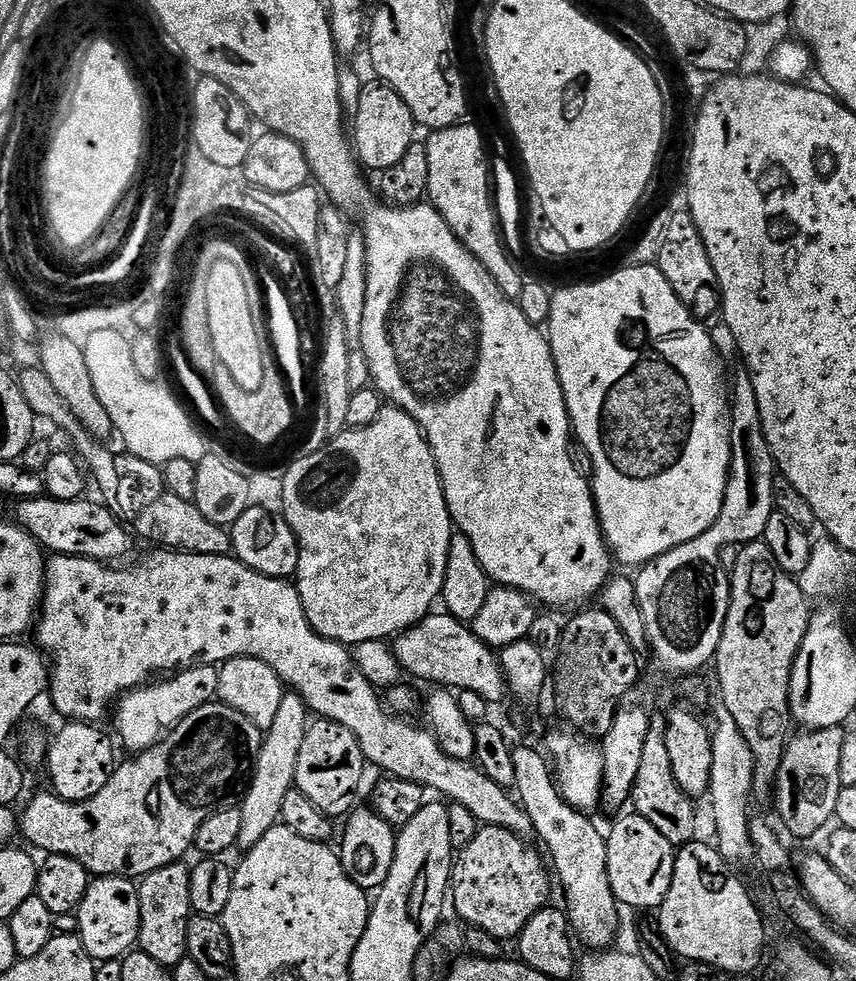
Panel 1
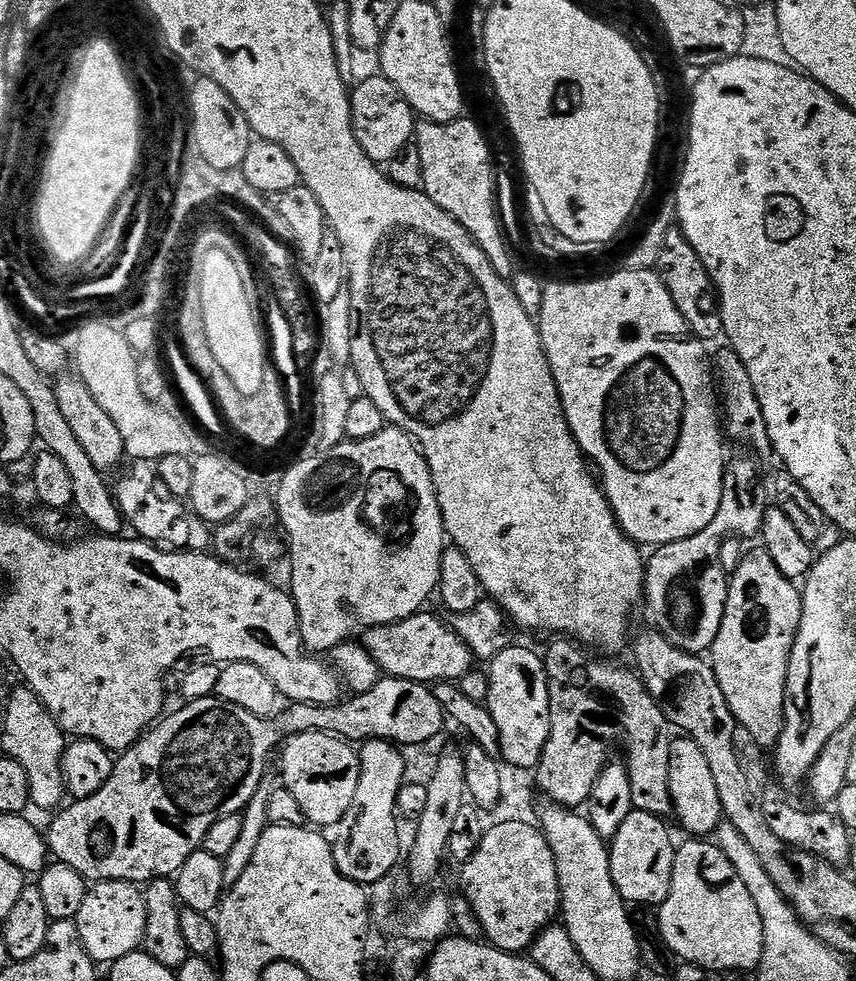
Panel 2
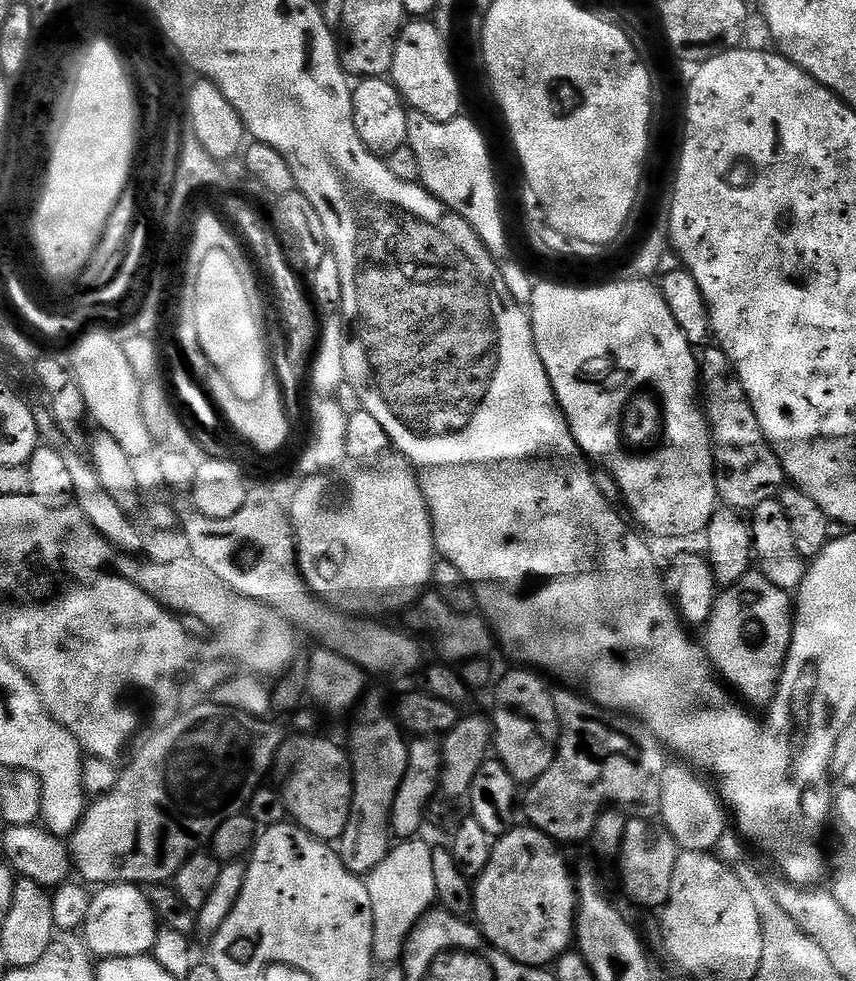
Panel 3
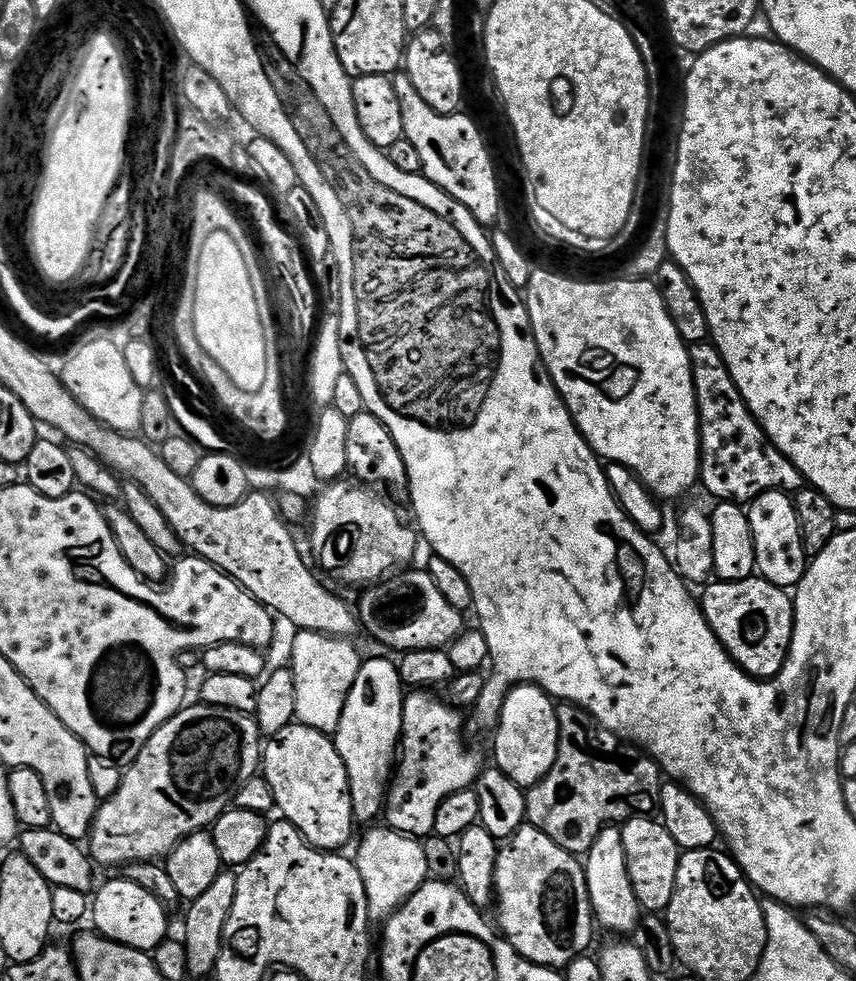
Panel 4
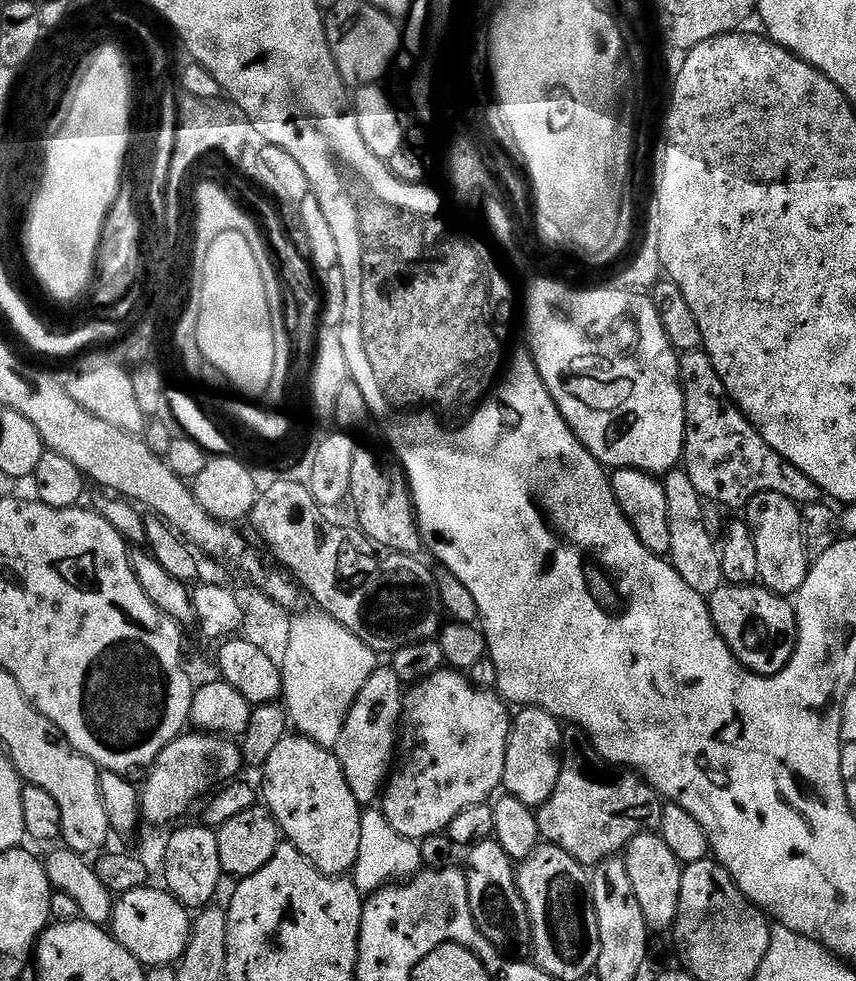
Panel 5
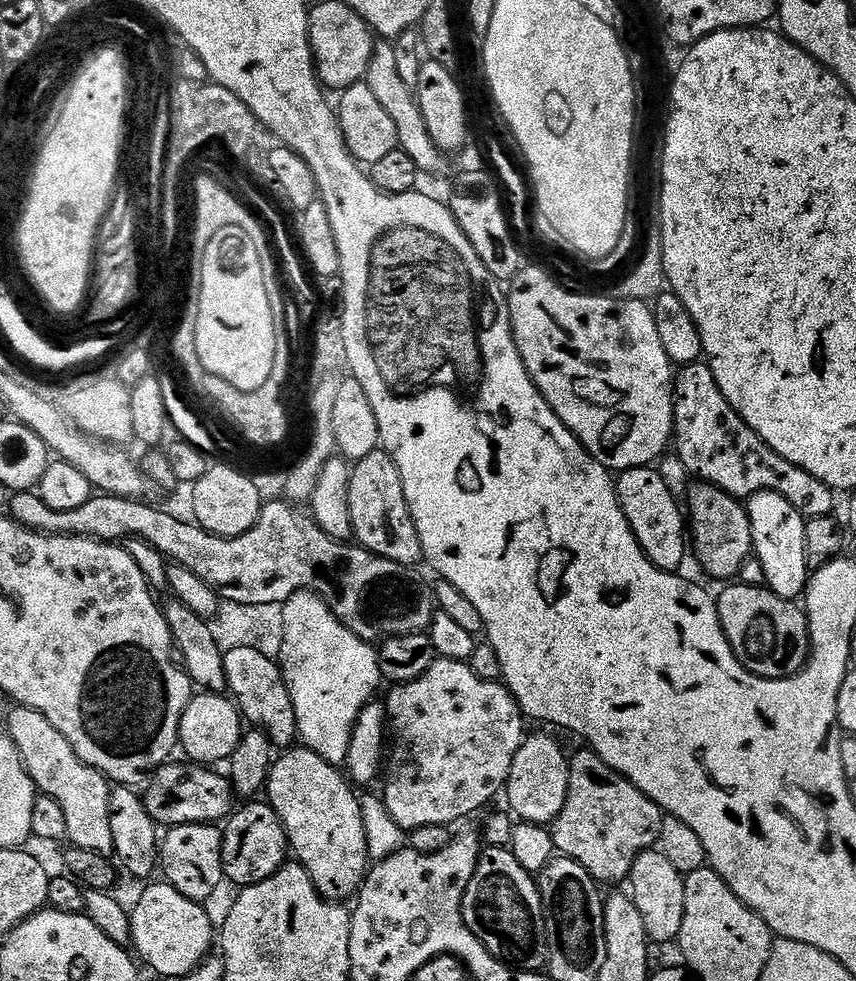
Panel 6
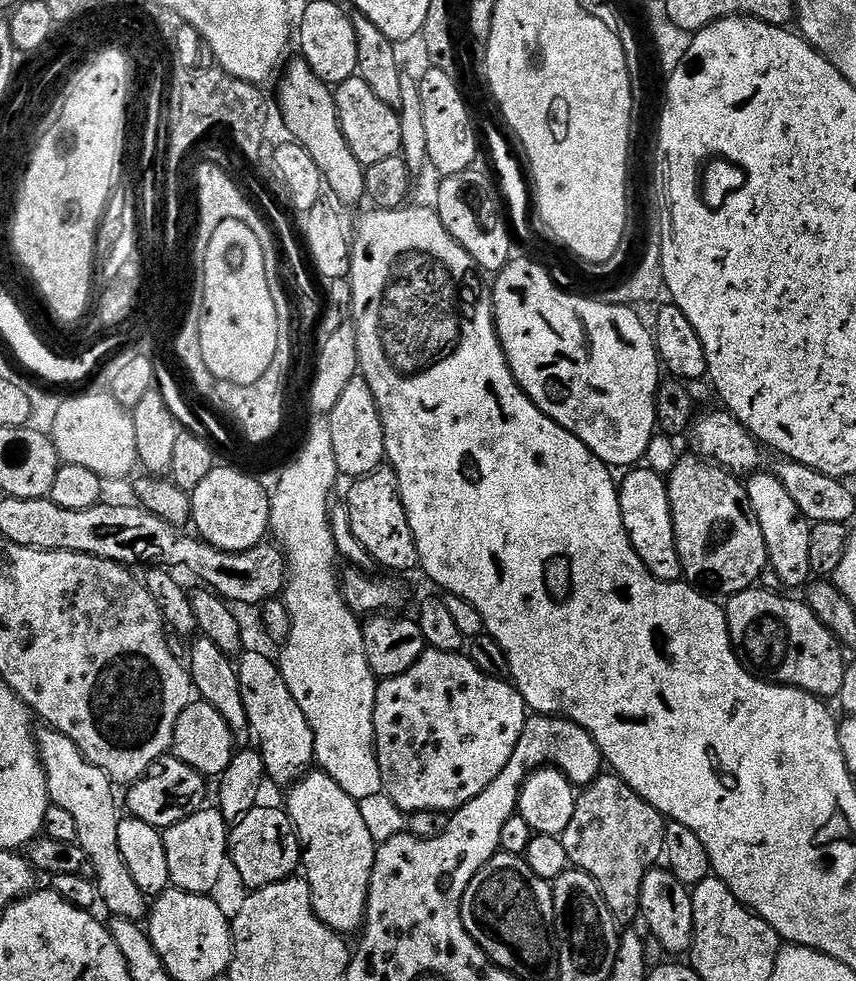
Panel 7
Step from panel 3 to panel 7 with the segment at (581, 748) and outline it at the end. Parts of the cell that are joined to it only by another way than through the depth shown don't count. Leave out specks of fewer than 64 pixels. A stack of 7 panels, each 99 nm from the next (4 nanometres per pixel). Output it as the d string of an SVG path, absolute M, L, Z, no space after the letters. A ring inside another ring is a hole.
M602 774L577 795L574 806L574 818L570 818L570 826L566 826L563 834L568 863L581 872L590 874L594 882L598 882L598 890L602 890L602 898L606 898L606 906L610 906L610 914L617 925L628 926L632 919L640 916L640 899L642 898L642 882L651 868L657 867L664 856L665 817L660 815L650 802L646 802L631 786L615 774Z

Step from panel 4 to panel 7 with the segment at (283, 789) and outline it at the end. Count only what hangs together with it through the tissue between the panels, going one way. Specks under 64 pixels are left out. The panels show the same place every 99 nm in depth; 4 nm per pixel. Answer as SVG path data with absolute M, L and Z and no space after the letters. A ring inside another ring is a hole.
M319 770L309 771L304 779L287 789L288 804L286 811L296 828L298 838L302 842L302 876L307 880L312 895L312 905L318 918L326 927L334 932L349 934L359 933L366 920L368 910L368 887L376 861L378 843L370 836L369 827L362 818L359 803L334 778Z

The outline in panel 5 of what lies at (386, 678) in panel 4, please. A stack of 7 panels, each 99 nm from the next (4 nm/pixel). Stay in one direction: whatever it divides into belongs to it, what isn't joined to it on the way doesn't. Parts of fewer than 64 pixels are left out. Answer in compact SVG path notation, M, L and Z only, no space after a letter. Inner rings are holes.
M378 666L362 686L334 749L354 798L362 806L373 805L383 793L396 758L403 717L404 683L390 666Z

